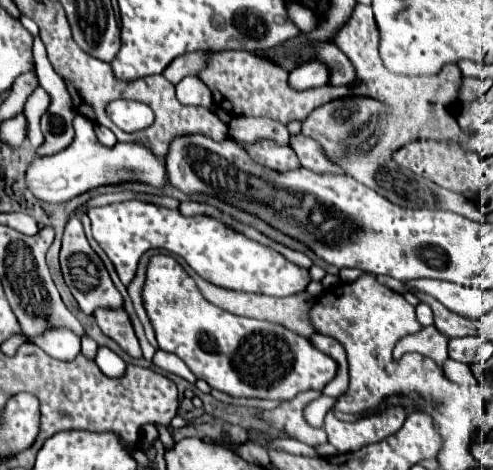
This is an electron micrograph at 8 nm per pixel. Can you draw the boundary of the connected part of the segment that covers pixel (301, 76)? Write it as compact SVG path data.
M321 59L309 61L289 75L289 85L293 89L311 89L311 87L323 87L329 83L329 67Z

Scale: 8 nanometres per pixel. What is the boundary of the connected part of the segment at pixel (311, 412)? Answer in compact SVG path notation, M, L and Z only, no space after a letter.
M321 395L321 397L315 399L313 403L309 403L307 409L305 409L307 421L309 421L311 425L315 425L315 427L323 427L323 417L325 417L325 413L335 405L335 401L337 401L337 399L333 399L333 397Z

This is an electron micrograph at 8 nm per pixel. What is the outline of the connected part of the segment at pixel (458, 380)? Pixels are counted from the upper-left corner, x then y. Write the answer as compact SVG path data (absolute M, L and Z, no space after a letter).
M447 359L443 367L445 367L445 375L455 384L469 385L476 382L471 367L467 367L467 363L457 363L453 359Z

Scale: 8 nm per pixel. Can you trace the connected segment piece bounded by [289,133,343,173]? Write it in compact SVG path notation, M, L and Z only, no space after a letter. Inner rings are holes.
M297 133L297 135L291 137L289 145L291 145L291 149L295 149L295 155L299 157L299 163L305 169L311 169L315 173L325 173L325 171L329 171L329 173L343 173L337 165L333 165L325 157L325 153L323 153L323 149L321 149L321 145L317 141Z

